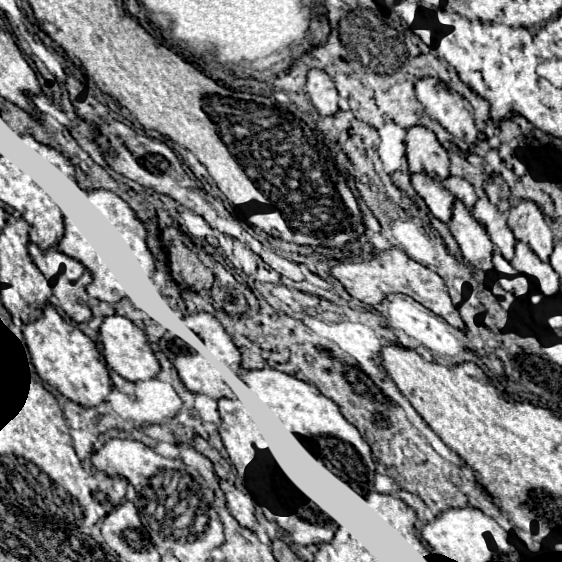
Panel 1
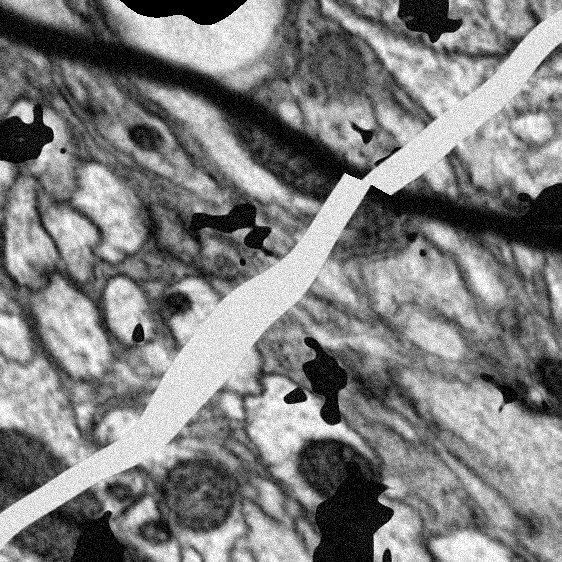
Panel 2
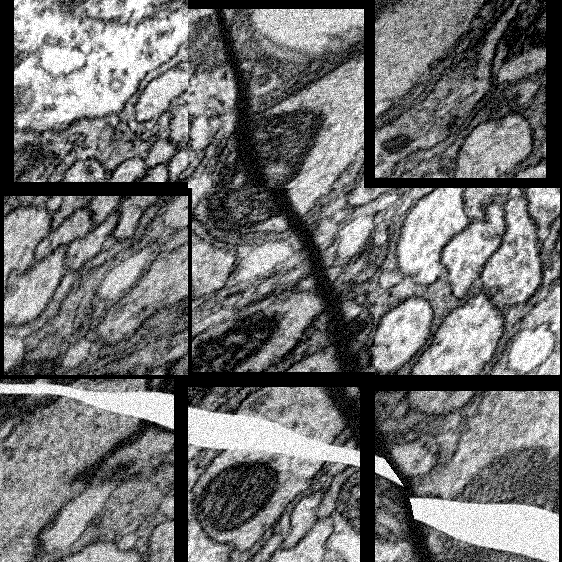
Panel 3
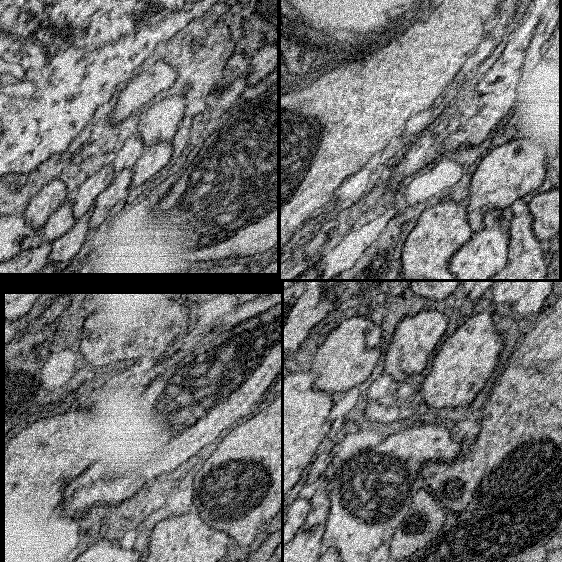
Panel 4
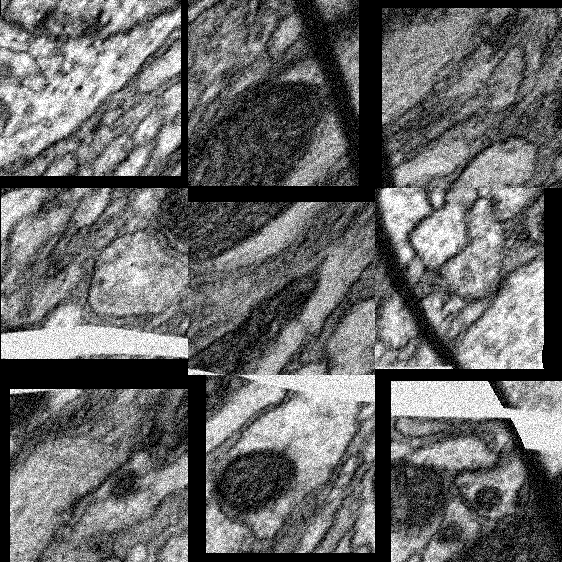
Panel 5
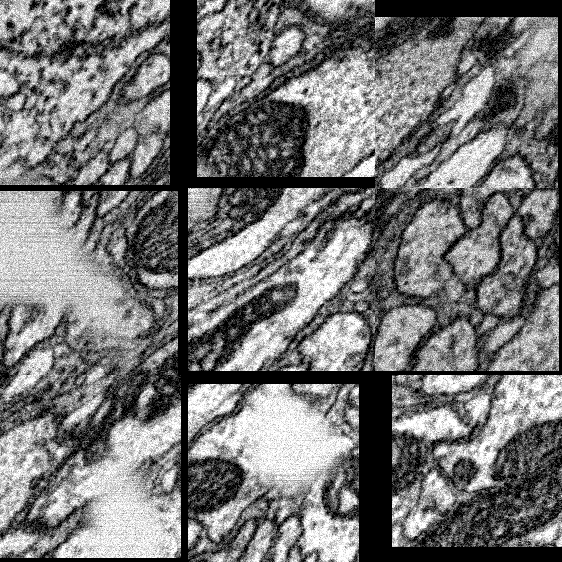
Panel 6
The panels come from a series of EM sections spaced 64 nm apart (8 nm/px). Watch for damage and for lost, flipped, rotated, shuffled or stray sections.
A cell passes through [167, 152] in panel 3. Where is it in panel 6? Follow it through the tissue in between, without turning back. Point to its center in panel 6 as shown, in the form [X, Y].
[126, 142]

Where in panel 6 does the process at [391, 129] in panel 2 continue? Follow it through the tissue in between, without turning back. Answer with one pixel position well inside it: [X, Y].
[153, 73]

